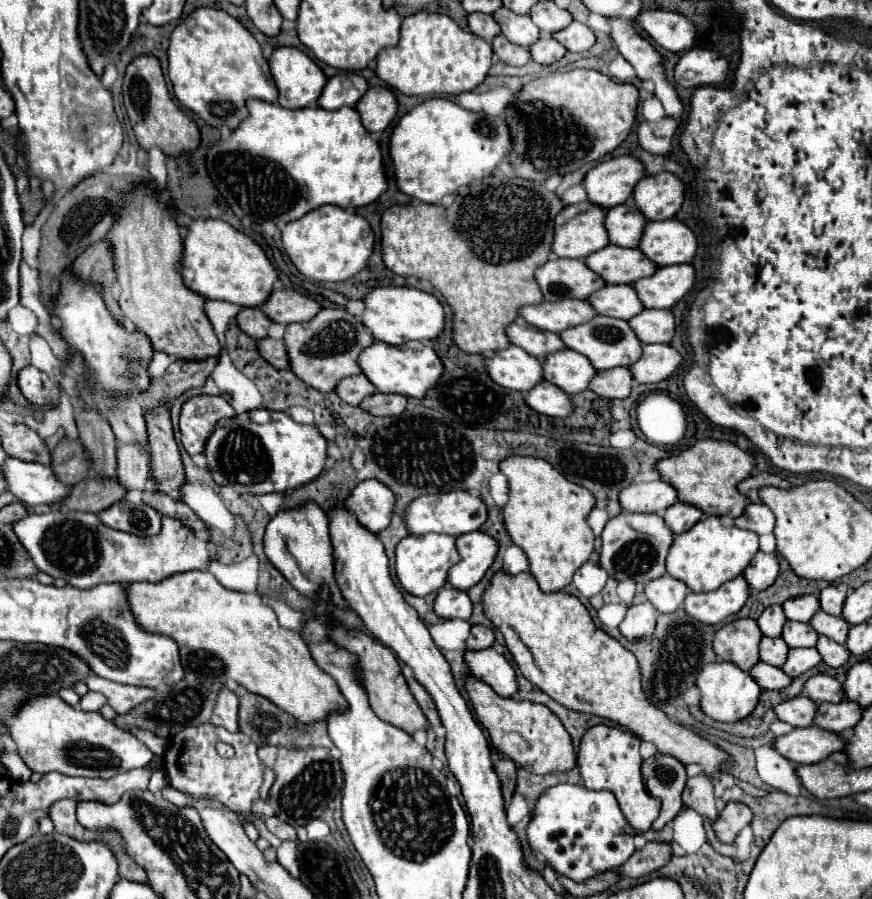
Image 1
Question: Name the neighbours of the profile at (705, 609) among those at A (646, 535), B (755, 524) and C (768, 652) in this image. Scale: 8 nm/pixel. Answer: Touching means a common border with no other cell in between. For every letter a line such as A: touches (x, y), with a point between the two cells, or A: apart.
A: apart
B: apart
C: apart

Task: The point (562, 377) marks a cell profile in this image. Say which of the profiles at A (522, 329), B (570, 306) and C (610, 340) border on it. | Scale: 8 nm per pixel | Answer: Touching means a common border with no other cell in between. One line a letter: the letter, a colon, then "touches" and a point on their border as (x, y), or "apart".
A: touches (555, 352)
B: apart
C: touches (584, 355)

